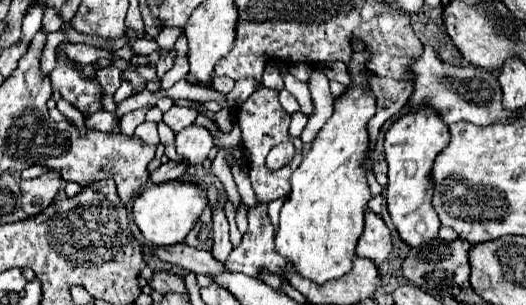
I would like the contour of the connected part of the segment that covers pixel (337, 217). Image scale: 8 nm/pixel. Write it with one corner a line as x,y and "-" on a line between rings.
370,50
354,52
352,60
348,62
348,74
352,78
346,92
338,98
334,98
334,112
322,126
322,130
316,134
312,142
312,150
304,156
302,164
296,168
296,172
290,176
292,190
280,210
280,226
276,232
276,250
282,254
288,262
294,262
294,268
300,276
310,278
316,284
324,284
328,280
336,280
350,272
352,260
354,260
354,248
356,242
364,230
364,212
368,206
368,200
372,198
366,182
366,168
364,162
368,158
370,150
370,136
366,130
368,120
376,114
376,100
374,94
368,88
368,60

